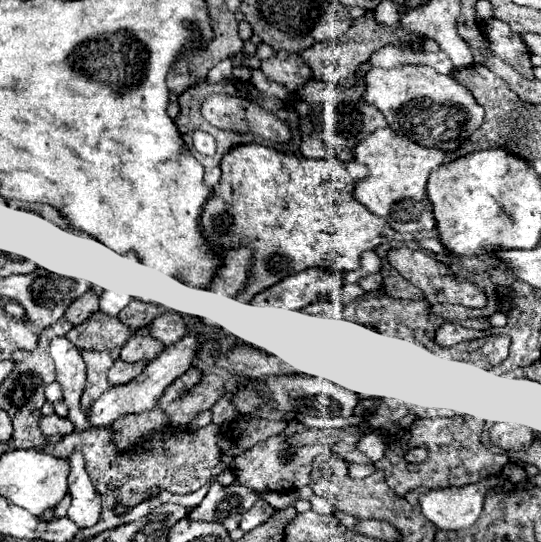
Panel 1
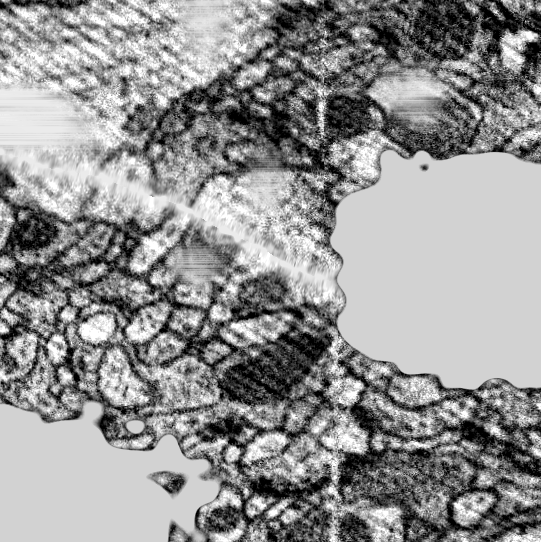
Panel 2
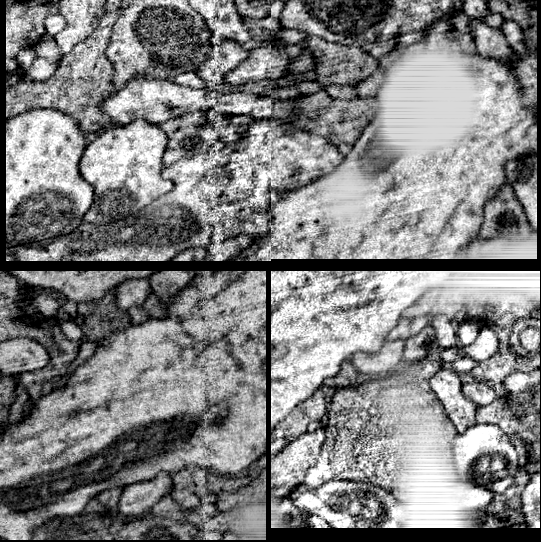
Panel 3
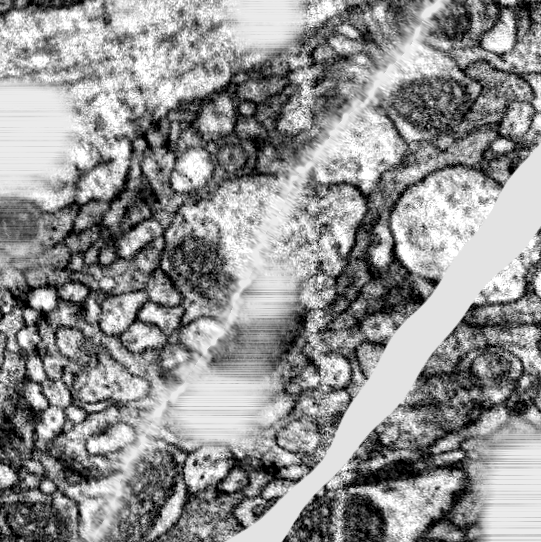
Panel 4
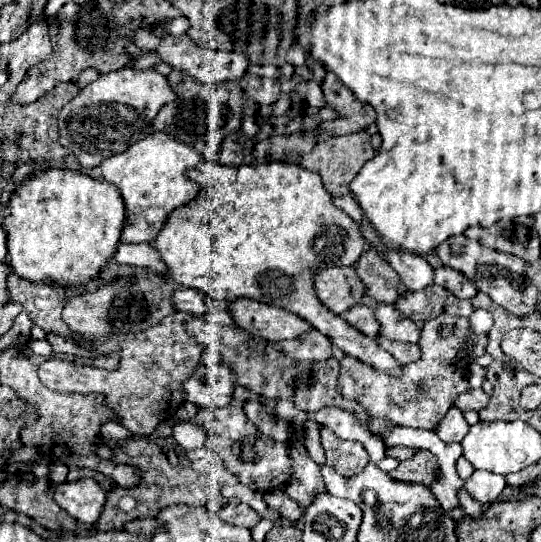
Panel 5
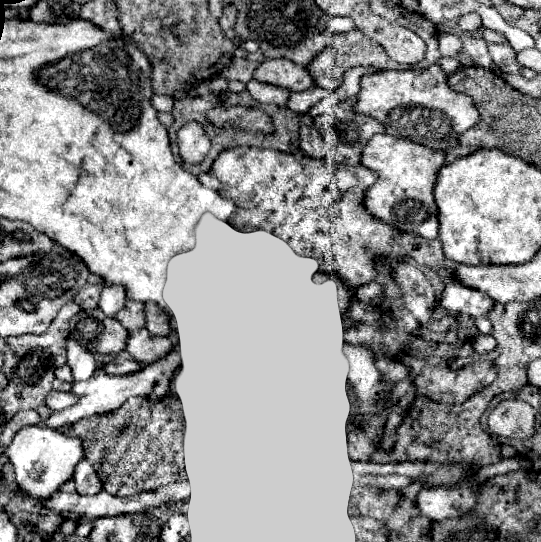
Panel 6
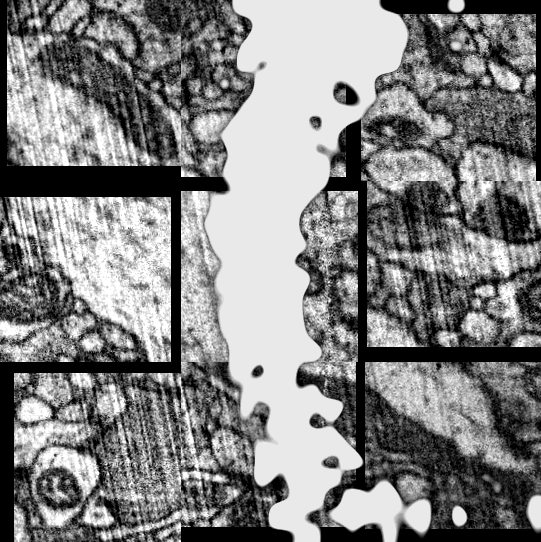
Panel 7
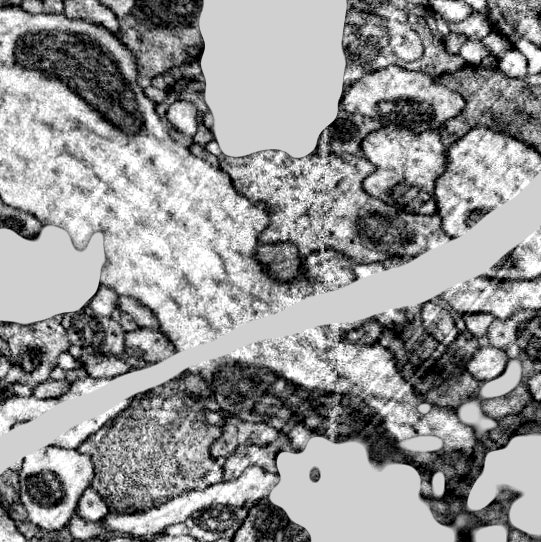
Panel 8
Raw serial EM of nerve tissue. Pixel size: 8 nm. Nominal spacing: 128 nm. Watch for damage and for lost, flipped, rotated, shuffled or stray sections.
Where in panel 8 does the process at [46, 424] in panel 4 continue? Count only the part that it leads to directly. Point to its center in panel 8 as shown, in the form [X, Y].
[53, 479]

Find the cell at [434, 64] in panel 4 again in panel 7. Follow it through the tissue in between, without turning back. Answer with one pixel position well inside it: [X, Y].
[395, 117]

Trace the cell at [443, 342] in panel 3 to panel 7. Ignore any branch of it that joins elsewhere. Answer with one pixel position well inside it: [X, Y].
[92, 343]

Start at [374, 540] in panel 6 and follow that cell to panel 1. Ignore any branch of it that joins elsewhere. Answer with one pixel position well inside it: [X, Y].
[382, 531]

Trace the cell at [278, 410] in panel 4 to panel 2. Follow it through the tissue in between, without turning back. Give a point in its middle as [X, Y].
[268, 444]

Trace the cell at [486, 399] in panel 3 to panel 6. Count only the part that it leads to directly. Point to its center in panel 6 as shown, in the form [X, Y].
[57, 401]

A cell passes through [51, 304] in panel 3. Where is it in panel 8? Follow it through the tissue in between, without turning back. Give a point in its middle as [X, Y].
[477, 325]

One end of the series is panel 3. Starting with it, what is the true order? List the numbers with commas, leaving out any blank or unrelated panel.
3, 7, 8, 6, 1, 5, 2, 4

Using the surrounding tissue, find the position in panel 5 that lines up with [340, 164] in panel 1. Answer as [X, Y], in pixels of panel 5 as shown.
[201, 167]

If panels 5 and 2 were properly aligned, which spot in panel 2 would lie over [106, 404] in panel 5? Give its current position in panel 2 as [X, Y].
[441, 406]

